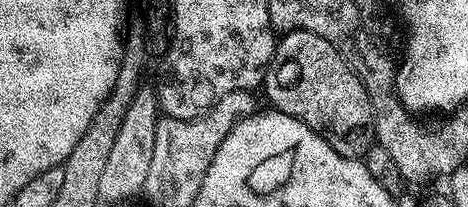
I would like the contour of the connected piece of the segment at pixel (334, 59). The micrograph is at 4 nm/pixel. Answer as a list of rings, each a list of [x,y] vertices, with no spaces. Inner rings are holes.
[[[303,29],[285,34],[275,44],[274,58],[266,68],[265,89],[273,108],[300,119],[300,123],[319,133],[340,155],[362,159],[375,144],[374,108],[368,91],[328,39],[320,39],[320,35]]]

